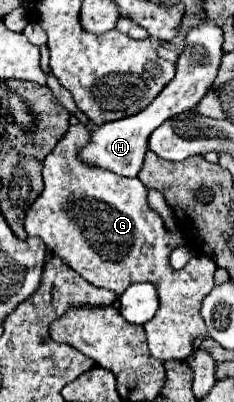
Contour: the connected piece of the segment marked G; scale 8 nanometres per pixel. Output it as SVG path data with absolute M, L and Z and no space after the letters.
M76 123L68 129L68 133L56 143L54 151L44 159L44 191L42 195L26 209L24 229L28 237L40 237L46 245L46 253L50 257L60 257L66 265L70 265L76 273L80 273L90 285L108 289L116 293L116 299L126 291L130 283L146 281L156 285L160 307L156 315L144 325L146 339L152 357L158 361L184 361L190 353L194 353L202 339L206 337L206 325L200 317L202 297L214 287L214 271L216 265L206 255L194 255L186 267L174 269L170 265L170 245L172 249L184 245L184 237L180 233L172 235L164 229L162 219L148 207L146 203L146 187L136 177L122 177L108 169L100 169L96 165L88 165L80 159L80 151L88 145L92 135L90 125Z

